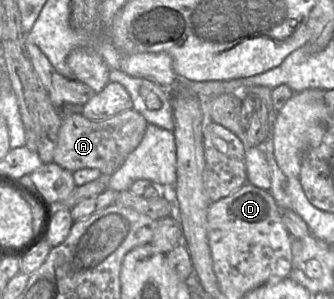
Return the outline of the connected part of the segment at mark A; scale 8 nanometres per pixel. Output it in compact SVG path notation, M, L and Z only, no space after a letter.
M125 110L104 120L89 120L80 113L63 114L53 163L74 172L83 168L98 169L102 175L110 176L140 144L148 122L137 111Z

